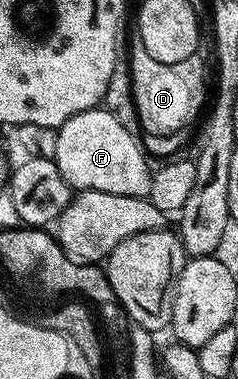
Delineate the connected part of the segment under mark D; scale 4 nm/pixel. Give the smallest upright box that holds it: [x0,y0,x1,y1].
[129,39,207,135]

